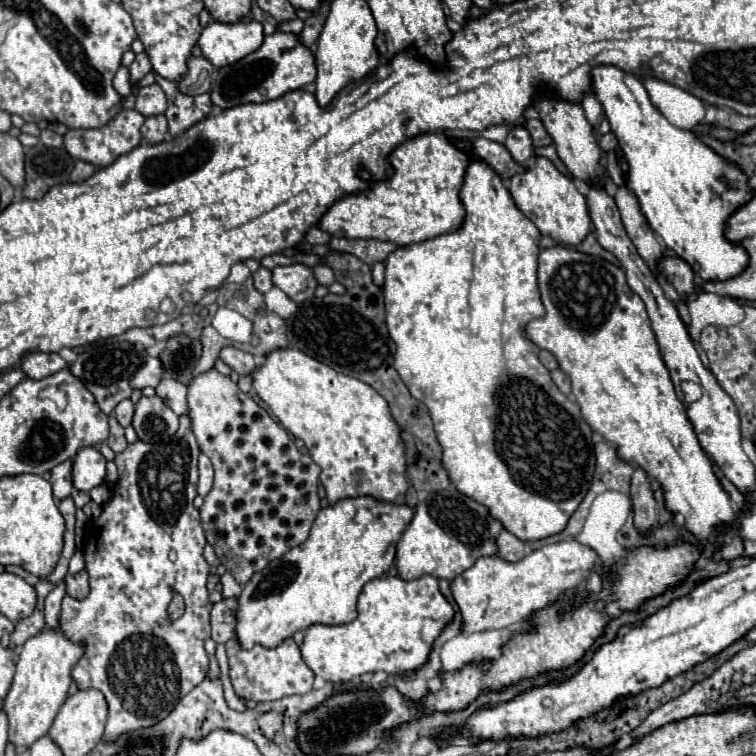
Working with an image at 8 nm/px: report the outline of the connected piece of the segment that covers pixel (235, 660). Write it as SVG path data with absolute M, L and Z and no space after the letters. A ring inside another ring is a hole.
M232 637L226 643L226 653L228 653L228 663L230 663L230 681L232 681L234 693L240 699L264 703L264 701L276 701L276 699L288 697L288 695L304 695L312 689L314 673L302 661L300 649L292 637L284 639L274 649L268 649L262 645L254 645L252 649L244 649L238 643L238 639Z

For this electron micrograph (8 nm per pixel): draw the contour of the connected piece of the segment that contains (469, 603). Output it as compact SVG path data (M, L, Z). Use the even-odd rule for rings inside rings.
M562 541L562 543L540 547L540 549L532 551L530 555L526 555L524 559L520 559L518 563L506 563L498 557L480 557L470 569L466 569L458 577L454 577L450 583L452 597L456 599L456 603L462 609L462 635L470 635L476 631L504 629L512 623L526 619L536 609L542 609L542 607L550 605L552 601L556 601L562 593L572 591L574 587L580 587L582 577L594 573L596 559L598 559L598 555L594 555L594 551L590 551L590 547L582 547L580 543L574 543L574 541Z

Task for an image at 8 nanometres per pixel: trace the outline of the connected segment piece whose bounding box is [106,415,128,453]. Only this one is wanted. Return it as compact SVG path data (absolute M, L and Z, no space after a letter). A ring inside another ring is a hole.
M110 415L110 437L106 439L108 447L114 451L114 453L120 453L126 449L128 441L124 437L124 427L114 419L114 415Z

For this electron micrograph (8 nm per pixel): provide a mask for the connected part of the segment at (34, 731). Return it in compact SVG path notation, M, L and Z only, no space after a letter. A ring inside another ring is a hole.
M42 629L38 635L30 637L16 663L16 675L12 687L4 699L4 711L10 723L10 737L8 741L18 749L28 749L36 739L48 733L58 709L66 701L68 687L72 683L70 671L74 663L82 657L82 645L68 641L62 631L48 631Z

